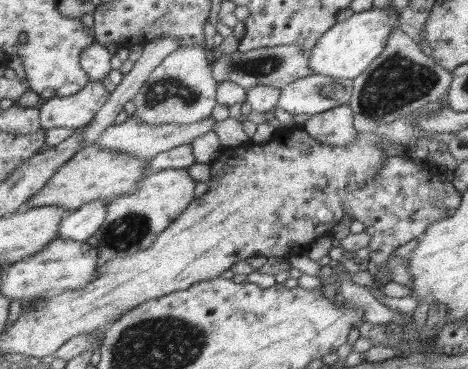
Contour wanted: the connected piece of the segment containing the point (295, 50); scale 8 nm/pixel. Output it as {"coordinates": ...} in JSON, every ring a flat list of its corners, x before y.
{"coordinates":[[298,44,275,45,269,48,251,49,247,52,242,52,240,49,234,53,222,54,220,52,213,63,211,65,212,77,217,84,232,81,246,90,256,85,281,88,296,79,313,74,309,68,309,55,305,54]]}

